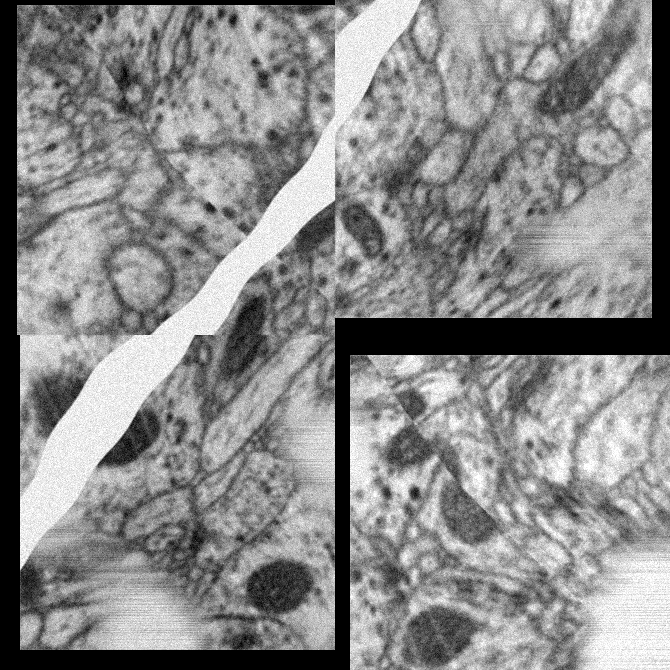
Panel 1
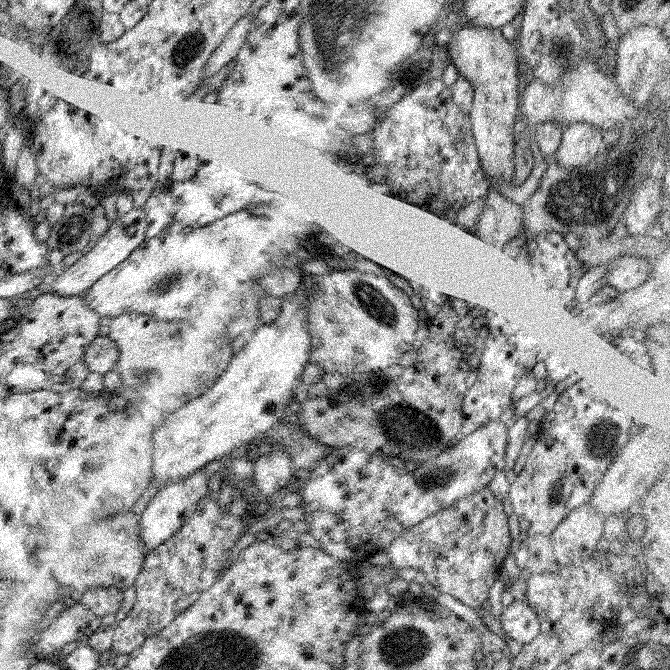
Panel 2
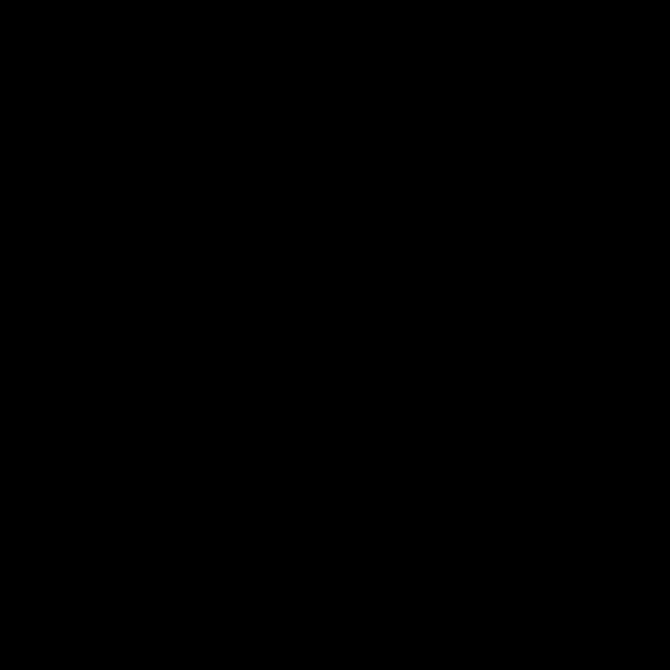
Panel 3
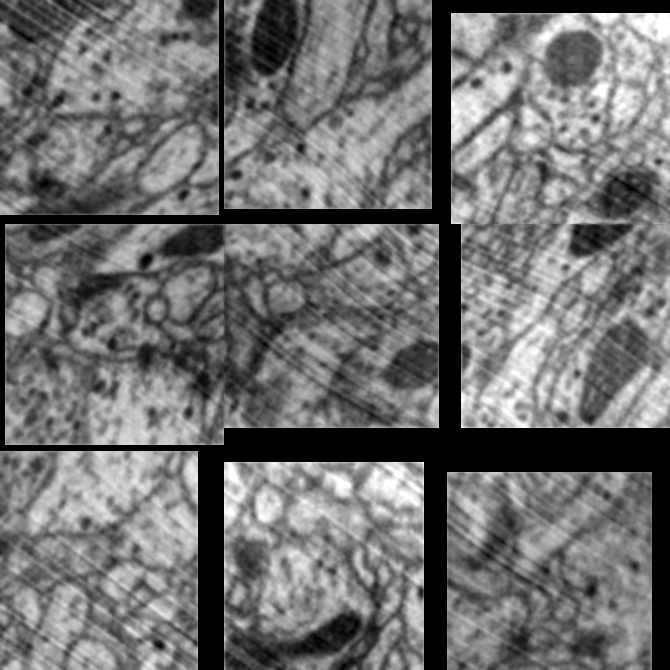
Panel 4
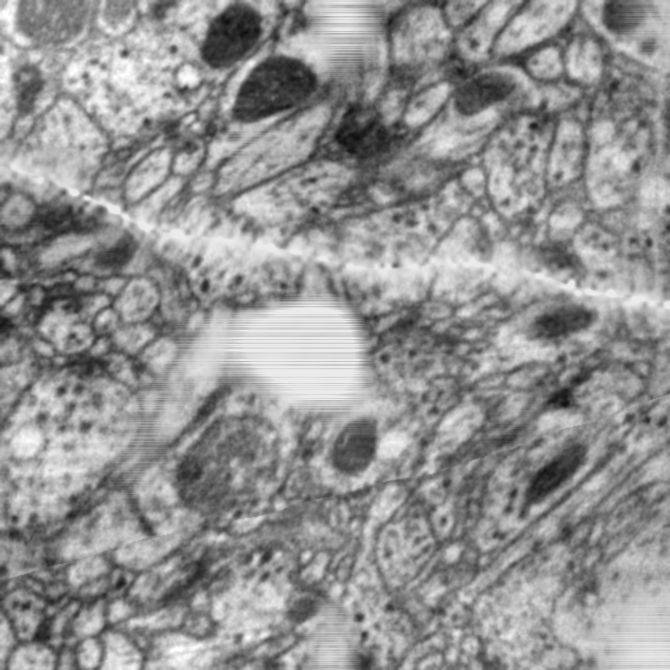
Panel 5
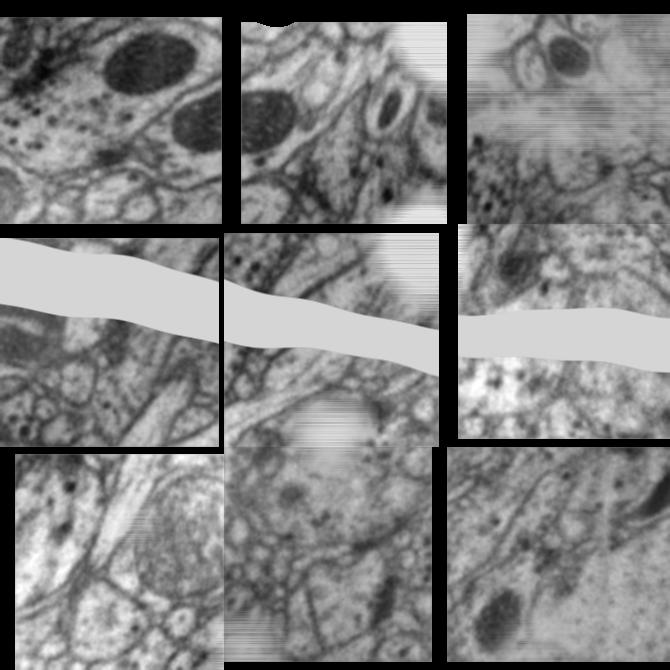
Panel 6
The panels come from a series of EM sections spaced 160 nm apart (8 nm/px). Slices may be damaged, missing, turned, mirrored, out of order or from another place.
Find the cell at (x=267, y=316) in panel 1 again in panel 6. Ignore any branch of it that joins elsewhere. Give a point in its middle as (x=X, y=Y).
(x=78, y=376)

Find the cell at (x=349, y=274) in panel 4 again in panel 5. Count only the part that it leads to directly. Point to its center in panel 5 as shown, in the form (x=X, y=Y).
(x=316, y=293)

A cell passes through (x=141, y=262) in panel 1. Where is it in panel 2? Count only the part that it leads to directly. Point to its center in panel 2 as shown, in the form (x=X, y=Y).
(x=101, y=357)

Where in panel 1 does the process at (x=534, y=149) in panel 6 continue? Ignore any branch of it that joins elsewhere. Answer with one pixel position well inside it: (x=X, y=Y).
(x=544, y=63)

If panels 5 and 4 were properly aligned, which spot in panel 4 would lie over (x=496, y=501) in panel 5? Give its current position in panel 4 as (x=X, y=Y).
(x=562, y=417)

